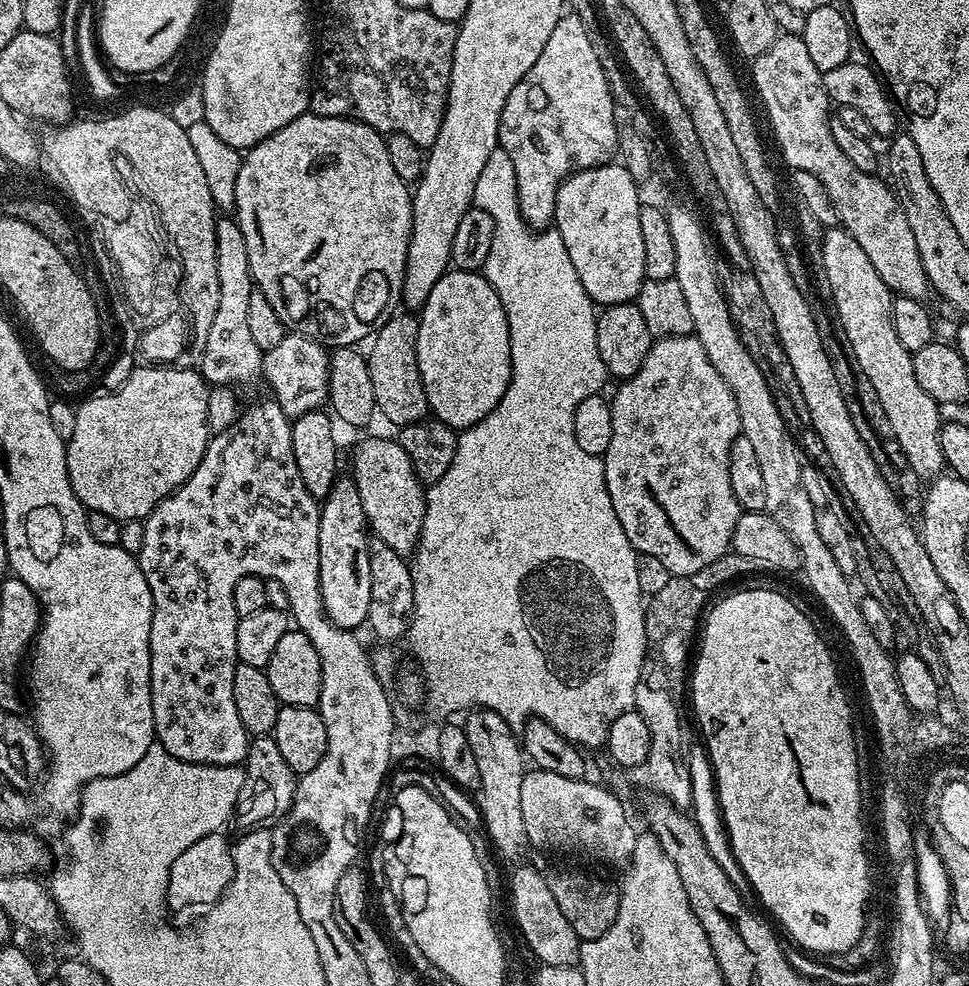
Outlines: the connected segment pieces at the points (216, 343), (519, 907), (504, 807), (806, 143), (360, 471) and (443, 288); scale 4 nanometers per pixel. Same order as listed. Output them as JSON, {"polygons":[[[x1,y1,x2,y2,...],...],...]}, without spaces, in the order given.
{"polygons":[[[217,219,216,245,218,246,218,311,214,313,214,322,210,322,210,334,206,334,204,353,198,357,198,371,212,386,248,384,251,380,261,379,264,370,264,353,254,343,248,325,248,303,250,303,250,294,254,291,254,281,250,270,250,254,246,254,246,238,242,238,242,230,236,225,235,219]],[[516,868,512,872,512,884,510,880,510,896,512,892,512,916,516,919,516,928,524,939,524,944,537,956,541,965,577,967,580,963,581,941,578,934,574,934,574,926,562,914,558,902,554,902,554,894,548,885,548,876,540,873,536,868]],[[477,707,475,711,467,713,468,721,463,721,462,727,466,742,470,742,474,762,478,762,478,805,484,817,484,830,497,853,500,851,504,856,512,856,528,844,526,825,522,822,522,802,518,798,522,794,522,778,526,771,522,740,500,710]],[[777,35,770,50,755,57,751,64,756,92,768,111,768,124,776,135,776,144,780,147,785,162,789,164,789,169,809,171,818,180,836,212,837,221,858,242,858,246,866,250,866,258,870,258,874,270,878,270,878,278,886,282,886,286,893,294,927,301,930,296,930,285,926,278,926,270,922,270,922,258,918,258,918,245,914,242,914,233,910,231,910,222,906,222,906,214,902,210,900,199,883,179,879,180,879,175,858,170,858,166,854,166,854,162,850,162,846,154,842,154,838,142,834,142,830,101,824,89,824,77,818,66,814,66,810,53,806,51,803,35]],[[372,436,362,441,352,456,350,475,358,486,358,498,362,498,362,510,368,519,371,535,386,542,386,546,399,556,411,557,420,540,426,514,426,488,418,474,414,474,414,466,406,450,402,450,399,439,383,440,380,436]],[[449,270,434,282,434,290,430,290,430,298,426,298,424,307,419,309,418,319,416,353,429,413,457,430,482,422,482,418,502,402,502,394,506,394,512,377,510,326,506,310,502,310,502,298,498,298,494,286,480,272]]]}

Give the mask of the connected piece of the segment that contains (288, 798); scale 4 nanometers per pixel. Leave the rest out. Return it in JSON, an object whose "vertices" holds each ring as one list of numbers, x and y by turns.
{"vertices":[[271,734,266,736,252,736,248,742,248,756,242,767,244,781,242,790,236,799,234,824,244,828,240,830,260,830,265,826,275,825,292,808,298,773,290,770,290,762,282,758,278,750,278,742]]}

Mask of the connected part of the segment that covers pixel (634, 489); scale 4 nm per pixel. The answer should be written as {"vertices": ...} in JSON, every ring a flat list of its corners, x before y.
{"vertices":[[661,336,653,339,650,354,646,354,646,362,642,362,638,374,619,385,613,396,610,396,614,427,610,446,602,457,604,473,606,474,606,490,610,490,610,502,614,502,614,514,618,514,618,522,622,522,622,530,626,530,626,538,630,538,630,546,639,555,649,555,658,558,671,577,695,577,695,572,708,568,716,559,723,557,732,547,732,535,736,520,740,517,741,509,734,498,734,490,730,490,730,446,735,444,736,437,741,435,738,404,730,386,714,370,714,362,706,358,706,350,702,350,702,342,695,336]]}

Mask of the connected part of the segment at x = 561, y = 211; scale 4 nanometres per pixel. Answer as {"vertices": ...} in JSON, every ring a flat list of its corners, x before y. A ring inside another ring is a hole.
{"vertices":[[609,162,572,173,560,183,556,195,555,231,559,232,562,242,566,242,570,262,574,262,574,270,578,270,578,282,586,286,586,294,590,294,590,298,600,306,635,301,646,279,646,257,642,247,642,229,638,223,642,197,636,188,639,188,638,181,629,174,623,163]]}

